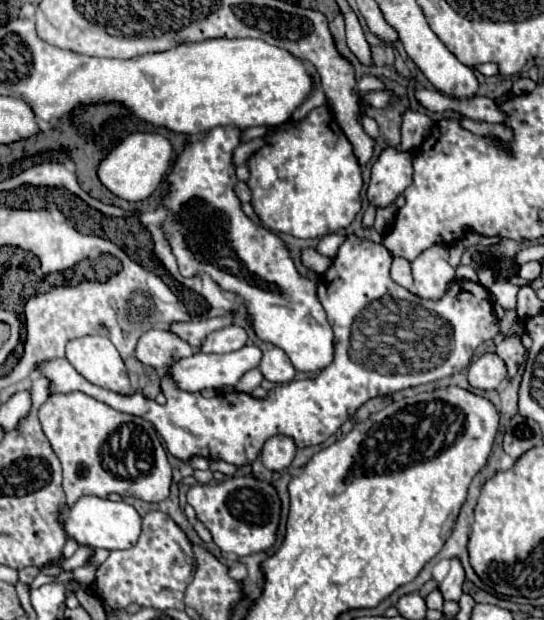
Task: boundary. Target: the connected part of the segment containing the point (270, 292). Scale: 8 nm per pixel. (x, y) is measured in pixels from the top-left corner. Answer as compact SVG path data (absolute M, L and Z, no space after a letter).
M219 126L209 130L203 142L195 140L189 146L185 146L183 154L177 158L173 166L173 172L169 174L169 194L163 198L163 204L169 208L169 216L161 226L171 242L173 254L179 262L179 270L183 276L195 276L205 272L223 290L237 292L239 296L243 296L257 336L285 350L295 370L319 372L333 362L333 330L315 294L317 276L311 274L301 276L287 248L283 246L281 238L277 238L271 230L263 228L259 222L251 222L243 214L241 202L233 192L233 186L237 184L237 176L231 164L231 150L235 150L241 144L239 136L241 136L239 128Z

